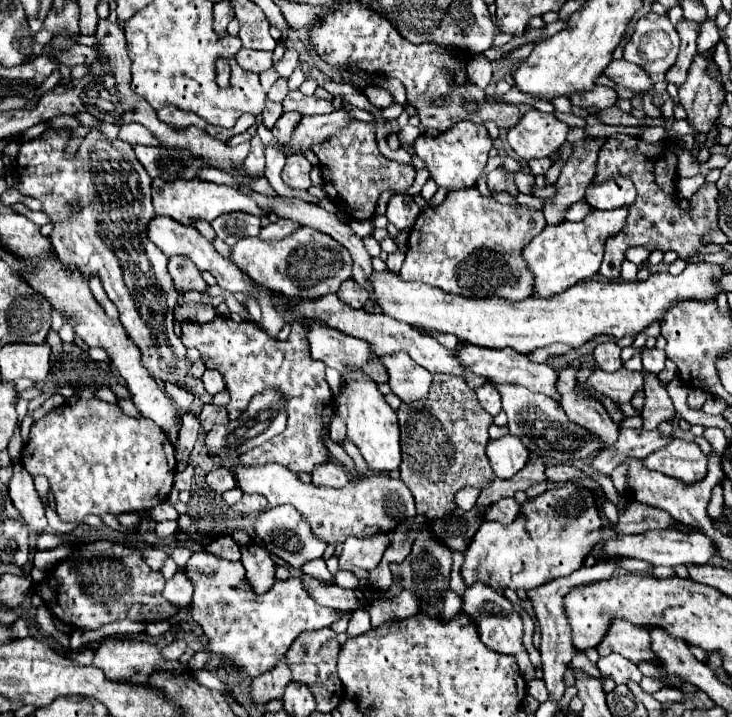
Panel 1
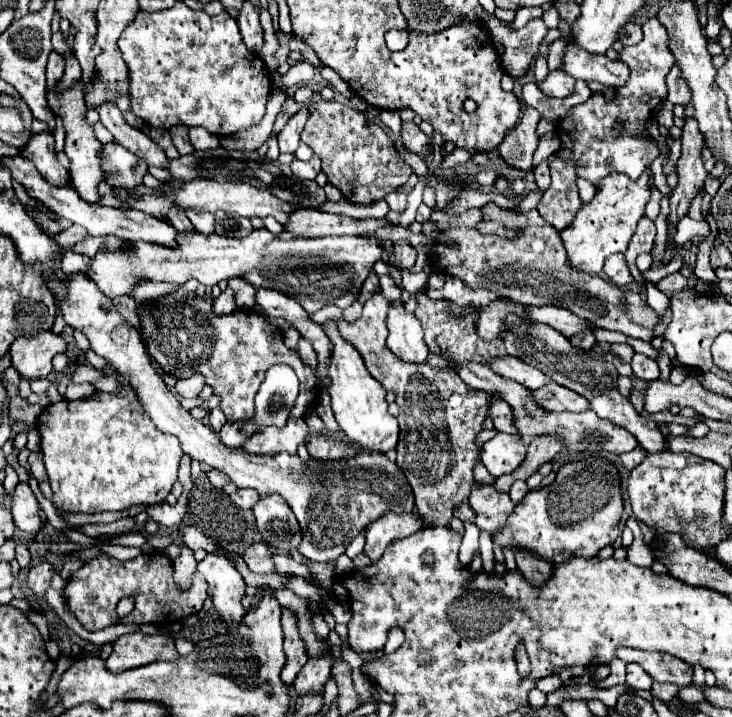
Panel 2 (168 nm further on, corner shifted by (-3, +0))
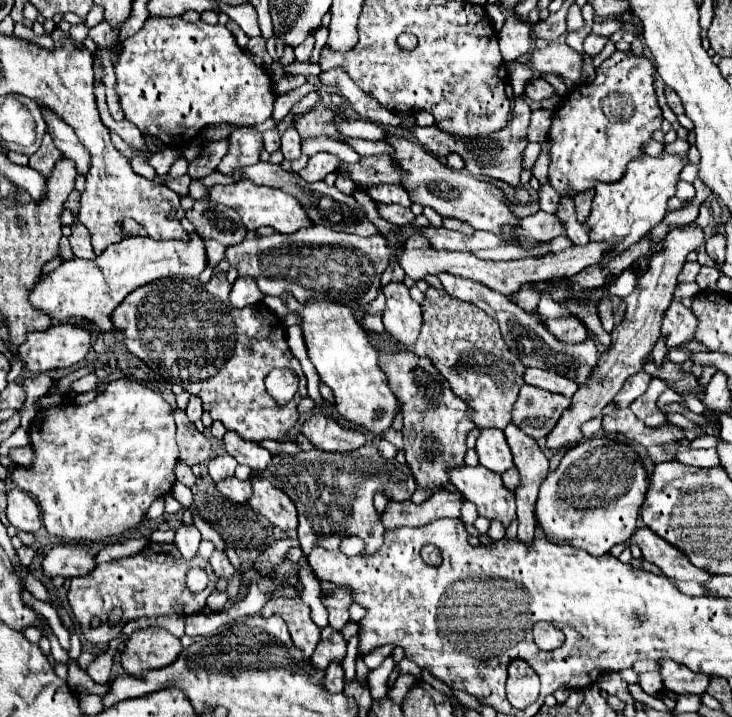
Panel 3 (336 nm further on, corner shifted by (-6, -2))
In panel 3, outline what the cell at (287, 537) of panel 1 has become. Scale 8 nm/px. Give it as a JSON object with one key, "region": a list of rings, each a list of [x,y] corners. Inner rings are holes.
{"region":[[[252,479],[252,489],[254,495],[248,503],[256,513],[264,515],[274,527],[282,531],[298,527],[296,507],[284,491],[278,491],[270,481],[264,479]]]}

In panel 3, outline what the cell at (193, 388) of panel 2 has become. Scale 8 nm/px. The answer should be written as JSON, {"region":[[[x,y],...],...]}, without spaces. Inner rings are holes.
{"region":[[[194,395],[190,397],[188,407],[186,407],[186,415],[188,415],[188,419],[192,419],[192,421],[196,421],[196,419],[202,417],[202,403],[200,403],[198,397],[194,397]]]}

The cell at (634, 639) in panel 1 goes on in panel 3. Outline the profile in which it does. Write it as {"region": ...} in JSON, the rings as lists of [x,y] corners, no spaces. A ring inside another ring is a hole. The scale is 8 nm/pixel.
{"region":[[[662,659],[660,661],[660,675],[664,681],[666,691],[674,691],[680,695],[698,695],[704,693],[708,687],[708,675],[694,673],[688,667],[682,667],[680,663],[674,663],[672,659]]]}

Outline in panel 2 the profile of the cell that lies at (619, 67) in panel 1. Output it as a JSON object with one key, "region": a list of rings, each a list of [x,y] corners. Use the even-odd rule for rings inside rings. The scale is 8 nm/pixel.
{"region":[[[567,45],[563,59],[561,59],[561,71],[567,73],[573,79],[583,81],[599,81],[609,87],[625,85],[627,81],[627,65],[621,61],[611,61],[605,55],[593,55],[583,53],[583,49]]]}

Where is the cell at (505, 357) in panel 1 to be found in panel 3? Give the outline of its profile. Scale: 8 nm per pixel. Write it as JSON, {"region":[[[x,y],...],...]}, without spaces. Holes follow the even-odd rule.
{"region":[[[526,369],[524,371],[524,381],[528,385],[534,385],[538,389],[546,389],[552,393],[560,393],[564,397],[572,397],[578,389],[578,385],[554,371],[544,371],[544,369]]]}

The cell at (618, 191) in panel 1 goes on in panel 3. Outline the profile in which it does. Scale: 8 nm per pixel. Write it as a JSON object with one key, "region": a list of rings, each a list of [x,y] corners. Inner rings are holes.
{"region":[[[616,51],[612,57],[608,57],[598,69],[596,79],[592,85],[578,85],[574,91],[570,91],[560,105],[560,109],[554,113],[550,131],[548,131],[548,147],[550,147],[550,167],[548,167],[548,181],[560,191],[560,193],[572,193],[592,189],[596,183],[614,183],[618,181],[626,165],[638,157],[644,155],[642,145],[652,139],[656,131],[662,127],[662,109],[658,105],[658,95],[654,89],[656,81],[656,67],[652,59],[646,55],[634,55],[624,53],[620,55]]]}

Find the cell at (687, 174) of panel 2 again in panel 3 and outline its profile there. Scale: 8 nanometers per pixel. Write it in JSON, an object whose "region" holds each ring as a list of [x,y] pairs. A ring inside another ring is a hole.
{"region":[[[694,223],[688,225],[680,225],[674,227],[662,241],[662,251],[656,251],[650,255],[648,259],[648,271],[638,279],[638,287],[634,289],[632,295],[626,297],[626,313],[624,319],[620,321],[620,325],[614,327],[612,331],[612,345],[600,355],[598,359],[598,367],[594,369],[594,375],[590,377],[588,385],[578,389],[572,397],[572,405],[570,411],[564,411],[560,421],[556,423],[556,427],[548,433],[546,437],[546,447],[550,451],[560,451],[560,449],[572,449],[574,445],[578,445],[584,435],[580,431],[580,427],[594,419],[596,415],[602,413],[602,409],[614,399],[614,395],[620,391],[622,383],[638,373],[642,369],[642,365],[646,363],[654,343],[658,341],[658,323],[662,319],[662,311],[670,305],[674,289],[678,285],[678,273],[682,271],[682,265],[686,263],[686,257],[690,251],[698,249],[704,243],[704,231],[702,227],[694,227]]]}

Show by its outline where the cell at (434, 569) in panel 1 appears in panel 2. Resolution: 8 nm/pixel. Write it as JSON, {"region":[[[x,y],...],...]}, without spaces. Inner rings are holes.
{"region":[[[379,291],[363,305],[361,319],[357,319],[353,323],[349,323],[341,317],[339,307],[325,307],[323,311],[311,313],[311,321],[325,323],[327,319],[335,319],[343,339],[347,339],[351,345],[355,345],[359,349],[359,353],[363,355],[369,373],[387,391],[393,391],[397,395],[397,405],[401,409],[399,417],[397,417],[397,421],[401,425],[401,435],[399,435],[399,445],[397,445],[397,465],[403,469],[407,481],[411,483],[411,489],[415,495],[415,507],[421,513],[421,517],[425,519],[425,523],[429,527],[431,525],[449,525],[449,521],[453,517],[453,509],[461,501],[465,501],[471,493],[473,465],[481,453],[479,447],[475,445],[475,437],[483,429],[483,419],[487,417],[489,397],[487,397],[487,393],[479,393],[479,389],[467,389],[467,385],[463,385],[463,381],[455,373],[455,369],[431,369],[431,365],[425,365],[425,363],[417,365],[417,363],[399,361],[399,357],[395,357],[385,345],[385,339],[387,339],[387,323],[385,323],[387,307],[389,307],[389,301]]]}

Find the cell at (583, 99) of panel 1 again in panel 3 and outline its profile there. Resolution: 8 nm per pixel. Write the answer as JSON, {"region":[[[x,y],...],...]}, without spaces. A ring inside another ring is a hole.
{"region":[[[532,79],[530,83],[528,83],[528,87],[526,87],[526,97],[530,97],[530,99],[534,99],[534,101],[542,101],[542,99],[550,99],[550,97],[556,97],[556,91],[554,91],[554,87],[550,85],[550,83],[546,83],[544,79]]]}

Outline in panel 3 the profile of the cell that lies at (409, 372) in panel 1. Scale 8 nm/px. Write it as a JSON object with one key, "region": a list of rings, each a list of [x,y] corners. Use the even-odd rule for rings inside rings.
{"region":[[[388,283],[382,291],[386,295],[386,311],[382,317],[386,333],[404,347],[414,345],[422,327],[420,305],[412,301],[404,283]]]}

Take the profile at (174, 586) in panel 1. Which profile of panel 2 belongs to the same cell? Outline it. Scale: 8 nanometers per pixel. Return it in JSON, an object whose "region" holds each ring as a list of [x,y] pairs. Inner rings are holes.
{"region":[[[183,545],[181,555],[173,561],[173,565],[175,565],[175,581],[177,581],[177,585],[181,589],[189,589],[193,573],[195,573],[195,567],[197,567],[193,551],[187,545]]]}

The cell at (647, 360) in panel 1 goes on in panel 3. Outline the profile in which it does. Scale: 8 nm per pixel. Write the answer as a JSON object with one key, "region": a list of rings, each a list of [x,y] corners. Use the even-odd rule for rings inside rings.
{"region":[[[644,369],[638,371],[636,375],[630,375],[630,379],[626,379],[626,383],[622,385],[620,393],[614,397],[614,403],[618,403],[618,407],[628,407],[634,399],[638,399],[640,395],[646,393],[650,379],[652,379],[652,375],[646,373]]]}

